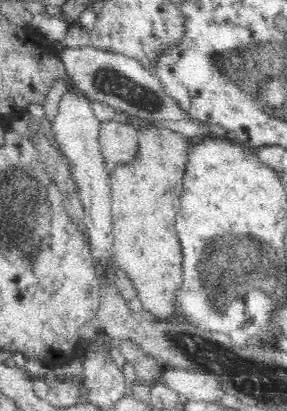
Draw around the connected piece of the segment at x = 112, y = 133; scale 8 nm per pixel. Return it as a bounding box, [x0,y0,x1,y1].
[99,121,137,166]

